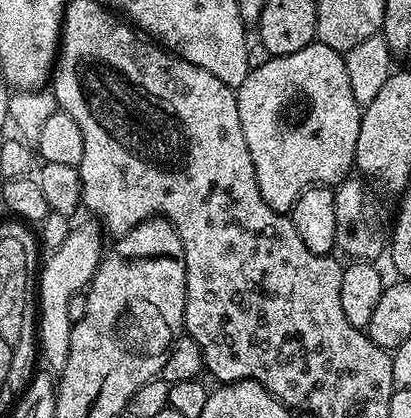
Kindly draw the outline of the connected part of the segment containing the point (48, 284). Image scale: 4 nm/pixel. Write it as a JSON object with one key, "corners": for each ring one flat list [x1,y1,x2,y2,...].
{"corners":[[90,221,84,223,83,226,75,225,64,242,59,247,49,251,50,259,47,260,46,267,44,265,41,267,36,278,36,302,38,298,38,310,42,313,42,319,39,320,38,326,36,325,37,333,40,335,40,354,45,365,47,362,51,366,47,367,54,372,61,372,68,360,68,344,70,343,70,328,72,325,68,316,68,304,72,300,72,296,83,293,89,287,90,281,93,280,98,265,102,263,104,257,104,246,102,250,103,231,97,221]]}

